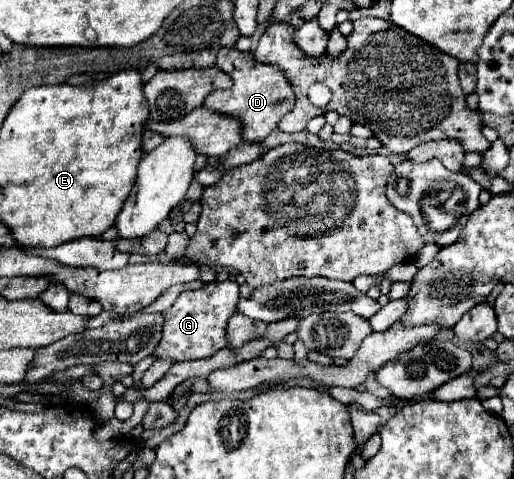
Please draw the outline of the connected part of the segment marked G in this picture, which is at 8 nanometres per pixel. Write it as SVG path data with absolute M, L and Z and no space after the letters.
M236 280L226 282L208 282L198 290L182 292L174 306L166 310L166 324L160 344L154 350L156 358L174 358L176 362L188 358L208 358L214 352L226 348L226 322L236 312L240 300Z

